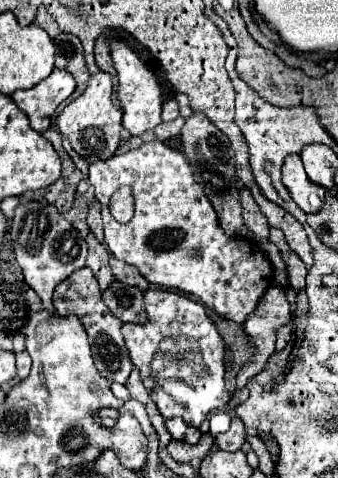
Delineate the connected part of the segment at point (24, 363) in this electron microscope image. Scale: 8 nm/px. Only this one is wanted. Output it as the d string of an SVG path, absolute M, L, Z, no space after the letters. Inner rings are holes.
M26 350L16 354L16 366L18 366L18 378L24 380L30 374L30 356Z

